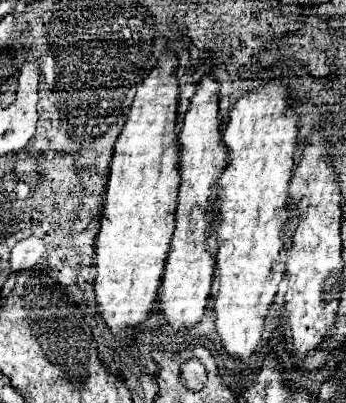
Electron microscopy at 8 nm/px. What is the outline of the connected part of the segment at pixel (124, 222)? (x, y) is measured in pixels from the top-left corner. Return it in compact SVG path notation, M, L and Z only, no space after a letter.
M166 51L150 75L138 83L136 94L114 145L106 205L96 237L96 309L114 337L142 325L158 297L166 257L175 229L178 197L178 81L176 55Z

